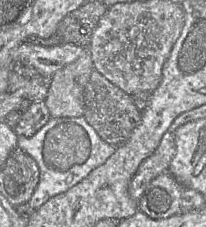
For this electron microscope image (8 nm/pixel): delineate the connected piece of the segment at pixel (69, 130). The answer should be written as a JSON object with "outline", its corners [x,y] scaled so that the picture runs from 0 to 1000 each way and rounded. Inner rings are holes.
{"outline":[[[393,515],[243,520],[238,537],[150,604],[87,599],[87,648],[155,687],[194,749],[189,806],[136,899],[194,916],[243,872],[330,841],[447,749],[515,714],[563,648],[510,626],[456,564]]]}

